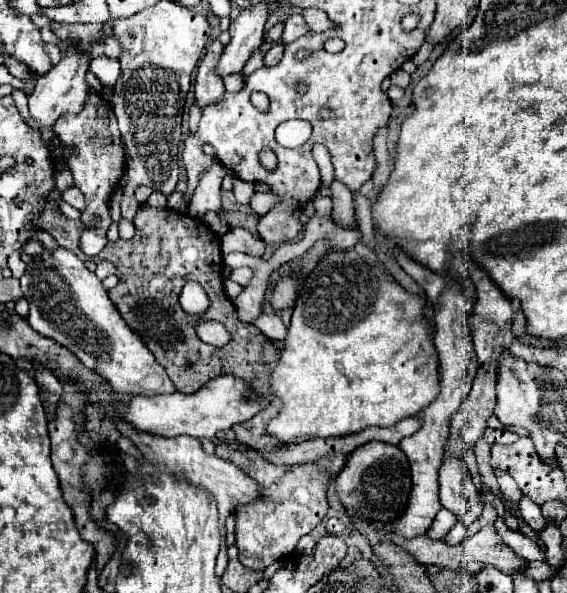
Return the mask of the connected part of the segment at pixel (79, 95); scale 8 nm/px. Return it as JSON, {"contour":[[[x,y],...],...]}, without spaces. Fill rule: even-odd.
{"contour":[[[50,27],[40,29],[42,39],[46,43],[58,45],[62,49],[62,59],[58,65],[54,65],[44,77],[36,79],[36,87],[34,91],[28,95],[28,111],[30,111],[30,123],[26,123],[30,129],[34,131],[42,131],[42,129],[50,129],[56,119],[64,113],[78,113],[84,107],[84,99],[86,99],[86,91],[88,91],[88,83],[86,83],[86,71],[88,71],[88,63],[90,57],[86,57],[86,51],[78,51],[72,43],[62,43],[62,39],[58,39],[54,35],[54,31],[50,31]]]}

